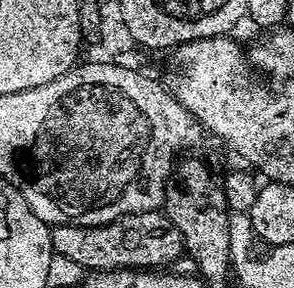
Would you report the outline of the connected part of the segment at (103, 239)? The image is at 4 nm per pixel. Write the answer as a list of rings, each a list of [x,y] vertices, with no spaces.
[[[160,210],[125,214],[106,225],[80,226],[58,224],[50,229],[56,254],[62,255],[90,272],[116,269],[153,269],[166,266],[183,257],[185,246],[179,229]]]

